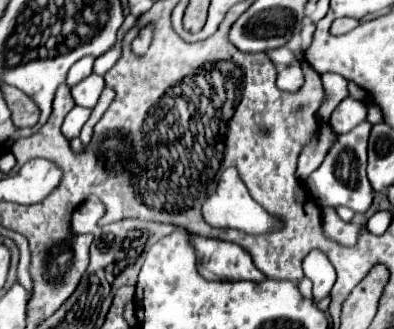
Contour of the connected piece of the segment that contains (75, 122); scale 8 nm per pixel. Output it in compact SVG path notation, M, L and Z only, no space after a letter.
M74 106L74 108L68 112L68 116L64 118L64 124L62 124L62 134L64 134L64 138L66 138L66 140L76 138L88 118L90 118L90 110L88 110L88 108Z

